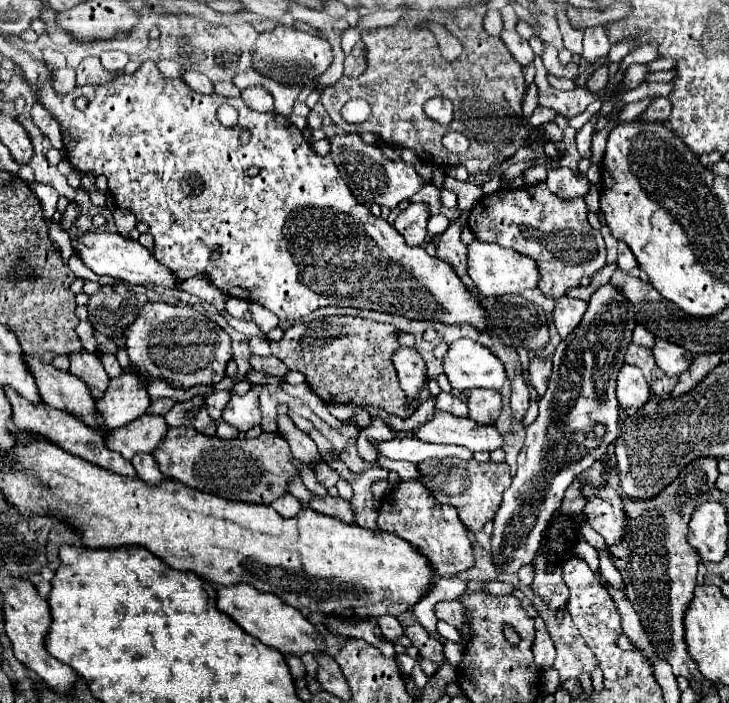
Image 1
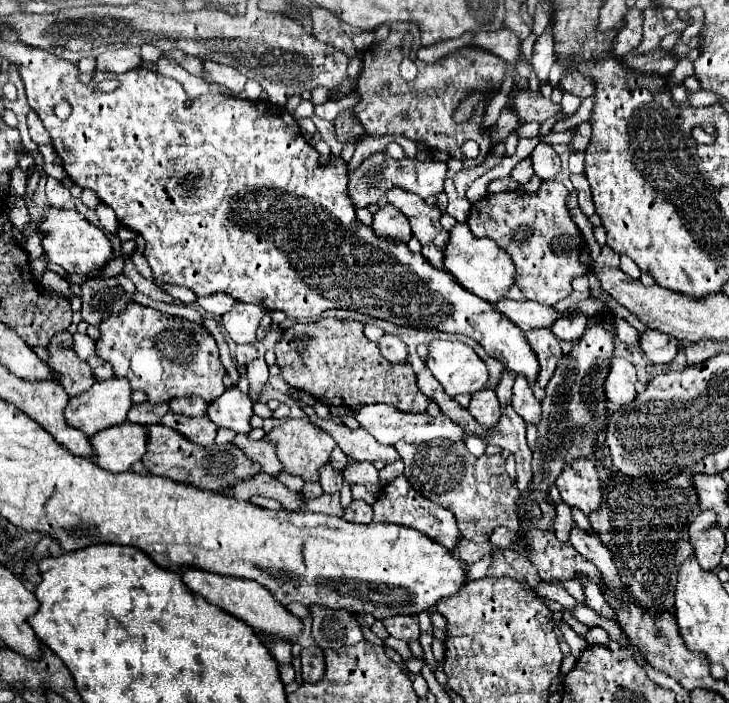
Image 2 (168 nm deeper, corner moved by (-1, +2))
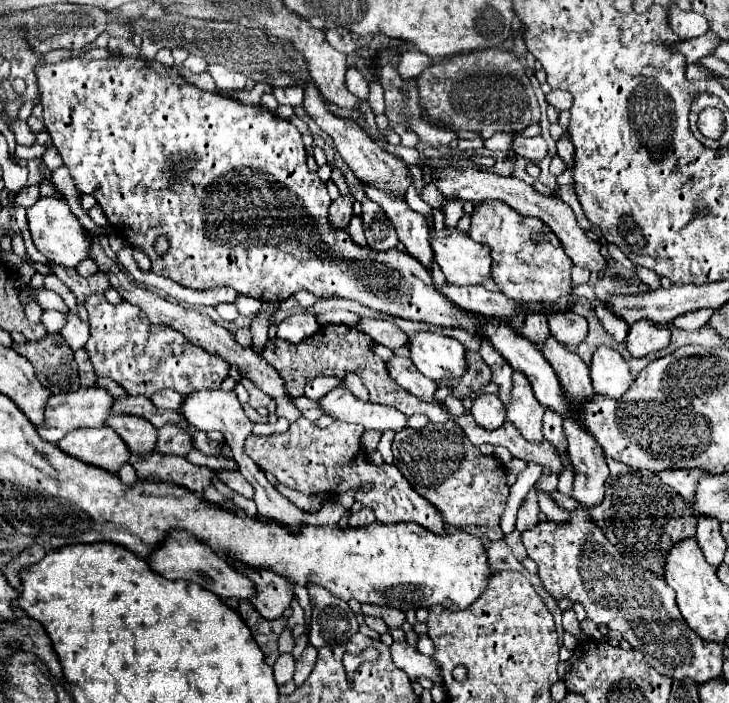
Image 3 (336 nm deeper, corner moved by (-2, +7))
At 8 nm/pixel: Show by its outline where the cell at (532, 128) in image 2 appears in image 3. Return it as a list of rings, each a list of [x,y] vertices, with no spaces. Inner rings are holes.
[[[498,133],[494,137],[490,137],[484,147],[486,149],[502,149],[502,151],[510,151],[512,145],[514,145],[514,139],[516,139],[516,133]]]

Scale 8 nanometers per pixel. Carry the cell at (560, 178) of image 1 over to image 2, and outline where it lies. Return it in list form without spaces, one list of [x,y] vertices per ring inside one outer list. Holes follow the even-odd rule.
[[[539,142],[531,152],[531,162],[533,162],[535,174],[545,180],[551,180],[561,170],[561,158],[549,144],[543,144],[543,142]]]

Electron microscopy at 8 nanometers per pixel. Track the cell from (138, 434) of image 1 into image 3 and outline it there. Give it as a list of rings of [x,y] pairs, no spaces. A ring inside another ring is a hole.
[[[112,427],[78,429],[58,441],[58,447],[68,455],[90,465],[116,473],[130,459],[130,449]]]

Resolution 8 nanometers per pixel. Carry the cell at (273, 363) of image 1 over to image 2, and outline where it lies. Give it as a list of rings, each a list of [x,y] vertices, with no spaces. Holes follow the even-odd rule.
[[[251,344],[237,346],[237,350],[235,350],[235,358],[237,358],[237,362],[247,364],[247,362],[251,362],[251,360],[257,358],[257,350],[255,350],[255,346],[251,346]]]

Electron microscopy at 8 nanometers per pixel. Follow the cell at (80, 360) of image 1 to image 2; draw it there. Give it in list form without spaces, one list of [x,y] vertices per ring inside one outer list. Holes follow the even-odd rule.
[[[67,330],[57,332],[57,336],[53,336],[53,340],[47,346],[47,352],[49,352],[47,364],[53,368],[53,372],[57,372],[57,380],[63,384],[65,392],[71,398],[83,394],[93,386],[95,378],[91,374],[91,368],[85,360],[81,360],[75,354],[73,340]]]

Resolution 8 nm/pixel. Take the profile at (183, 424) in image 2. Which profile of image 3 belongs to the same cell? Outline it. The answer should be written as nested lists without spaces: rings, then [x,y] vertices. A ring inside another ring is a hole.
[[[168,423],[158,431],[158,451],[162,455],[188,455],[194,449],[192,435],[178,423]]]

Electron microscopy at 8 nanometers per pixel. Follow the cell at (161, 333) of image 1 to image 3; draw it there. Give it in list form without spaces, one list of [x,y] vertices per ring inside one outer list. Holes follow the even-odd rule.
[[[92,295],[86,299],[86,309],[90,315],[90,339],[84,349],[96,373],[120,383],[128,395],[152,397],[164,389],[190,395],[200,389],[220,389],[222,379],[230,371],[230,365],[216,353],[192,345],[168,325],[150,323],[146,313],[132,303],[122,301],[112,305],[104,295]]]

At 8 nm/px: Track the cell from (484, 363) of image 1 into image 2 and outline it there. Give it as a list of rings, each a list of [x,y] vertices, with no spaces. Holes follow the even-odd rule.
[[[431,340],[425,366],[449,396],[473,394],[487,384],[487,364],[463,342]]]

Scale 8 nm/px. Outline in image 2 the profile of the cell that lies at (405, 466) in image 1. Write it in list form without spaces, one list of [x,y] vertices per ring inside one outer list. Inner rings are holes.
[[[295,388],[289,390],[289,396],[299,404],[299,408],[305,412],[305,416],[311,420],[311,424],[315,424],[317,428],[325,430],[327,434],[331,434],[333,440],[337,440],[337,446],[343,450],[345,456],[355,458],[357,462],[375,462],[375,460],[385,460],[385,462],[395,462],[399,460],[399,454],[395,452],[393,446],[383,446],[377,440],[373,440],[373,436],[369,436],[363,428],[359,430],[349,430],[343,424],[337,424],[333,420],[321,420],[317,418],[313,406],[307,406],[299,400],[299,392]]]

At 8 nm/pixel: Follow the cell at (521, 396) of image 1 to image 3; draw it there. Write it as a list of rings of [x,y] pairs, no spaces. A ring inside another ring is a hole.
[[[514,373],[512,381],[514,381],[514,387],[512,387],[510,407],[506,409],[506,419],[514,423],[526,439],[538,441],[544,437],[542,435],[544,407],[534,397],[532,387],[522,373]]]

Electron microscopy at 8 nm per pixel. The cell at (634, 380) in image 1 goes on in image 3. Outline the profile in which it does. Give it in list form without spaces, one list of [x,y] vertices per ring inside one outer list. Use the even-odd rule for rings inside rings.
[[[610,347],[596,349],[590,365],[590,377],[592,377],[594,391],[598,395],[612,397],[612,399],[622,397],[634,381],[626,359]]]

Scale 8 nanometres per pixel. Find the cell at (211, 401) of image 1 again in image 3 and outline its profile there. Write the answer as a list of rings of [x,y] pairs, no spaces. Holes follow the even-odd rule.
[[[162,391],[162,393],[156,393],[154,397],[150,397],[152,403],[156,403],[156,407],[162,407],[162,409],[172,409],[172,411],[178,411],[182,409],[182,403],[184,403],[184,397],[176,391]]]

